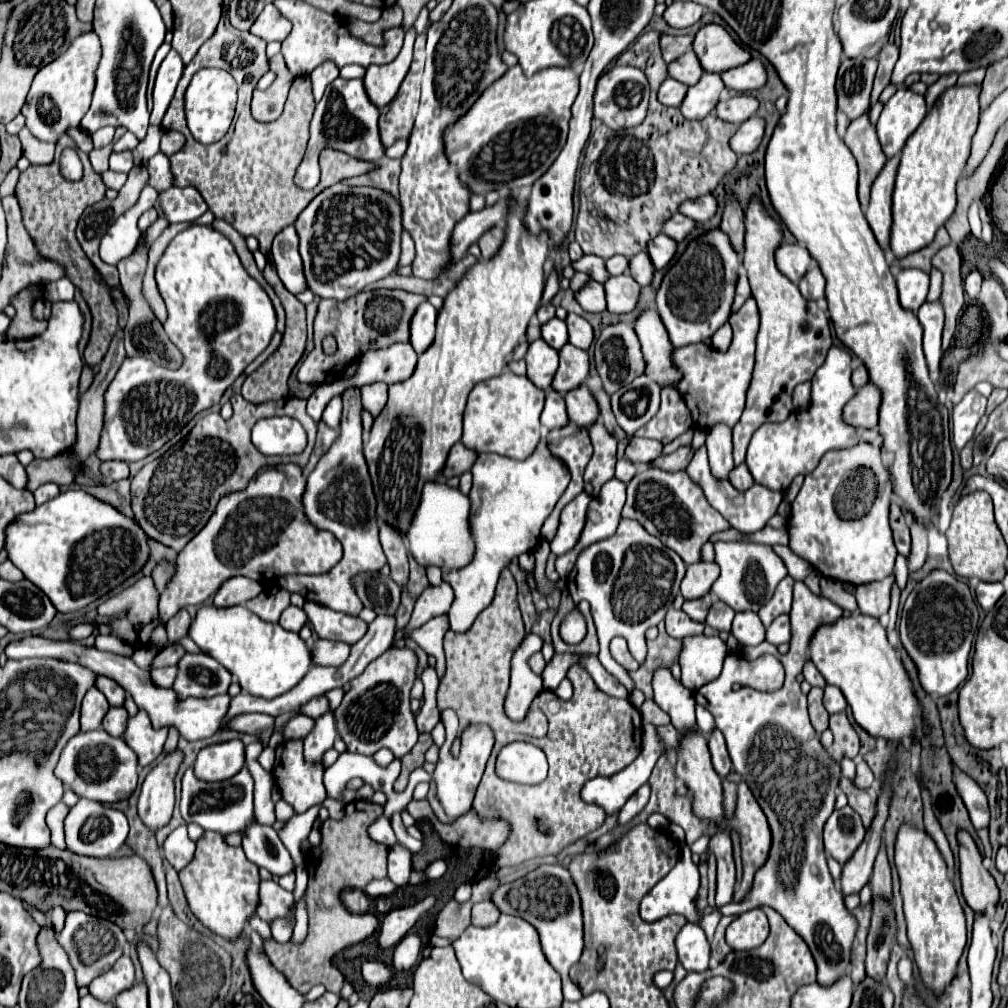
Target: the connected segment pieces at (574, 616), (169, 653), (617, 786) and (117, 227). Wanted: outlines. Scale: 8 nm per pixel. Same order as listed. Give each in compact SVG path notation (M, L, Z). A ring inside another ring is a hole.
M578 606L566 614L566 618L560 624L560 638L566 644L580 644L586 636L586 620L580 614Z
M170 646L170 648L162 648L154 660L150 668L164 668L164 666L176 666L178 660L184 656L184 650L180 646Z
M652 738L642 740L642 752L640 756L624 770L620 770L614 776L608 778L592 778L582 788L582 800L590 804L598 804L606 810L606 814L618 812L624 802L642 786L648 782L650 772L658 760L658 756L664 754L664 746L660 740Z
M146 186L140 192L140 198L128 212L124 212L104 234L99 246L99 255L101 259L110 265L117 265L119 261L124 260L128 254L134 252L136 242L140 238L140 228L138 228L138 218L142 212L154 206L158 198L158 192L152 186Z

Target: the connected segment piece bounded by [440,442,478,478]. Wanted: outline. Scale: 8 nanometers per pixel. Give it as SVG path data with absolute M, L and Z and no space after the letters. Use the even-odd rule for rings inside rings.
M454 444L450 454L448 454L448 460L444 464L444 472L440 476L444 478L452 478L452 476L460 476L464 472L468 472L476 460L476 452L474 450L468 450L464 444Z

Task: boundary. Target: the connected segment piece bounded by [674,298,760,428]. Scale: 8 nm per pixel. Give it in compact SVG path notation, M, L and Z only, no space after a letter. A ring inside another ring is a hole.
M748 298L744 306L730 316L734 338L728 352L718 352L704 342L688 344L684 348L674 350L676 366L682 370L684 378L678 384L678 392L684 396L686 406L692 412L694 426L710 428L716 422L724 422L730 428L740 420L744 404L746 404L746 390L752 380L754 368L754 344L758 334L758 308L754 298Z

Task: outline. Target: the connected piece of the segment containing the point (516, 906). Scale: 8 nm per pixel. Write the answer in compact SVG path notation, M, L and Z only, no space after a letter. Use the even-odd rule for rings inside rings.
M542 864L536 870L528 872L524 878L516 882L498 886L490 900L502 914L512 914L530 922L536 932L540 934L540 946L546 960L552 968L562 976L562 992L564 1000L580 1000L582 992L576 984L568 978L568 970L572 964L580 960L582 946L584 946L584 932L582 932L582 910L580 910L580 896L570 878L570 872L560 864Z

